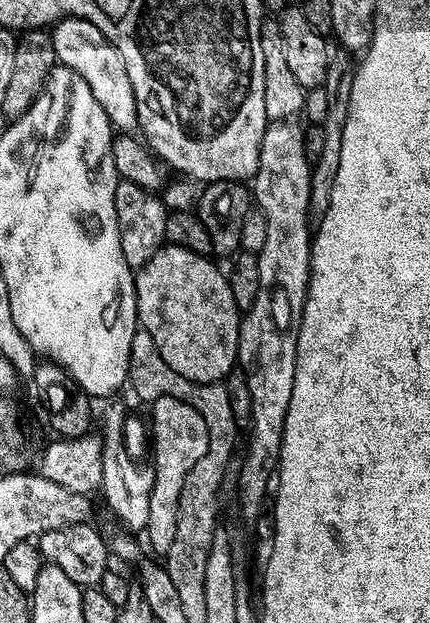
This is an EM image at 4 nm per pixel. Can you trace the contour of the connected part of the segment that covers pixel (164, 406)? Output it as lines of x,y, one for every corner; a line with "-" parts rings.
161,396
150,403
151,442
155,445
155,483
150,497
149,518
145,529
147,542
165,556
173,536
177,536
177,504
181,484
194,466
200,465
209,448
209,428
205,428
205,416
191,402
177,396

